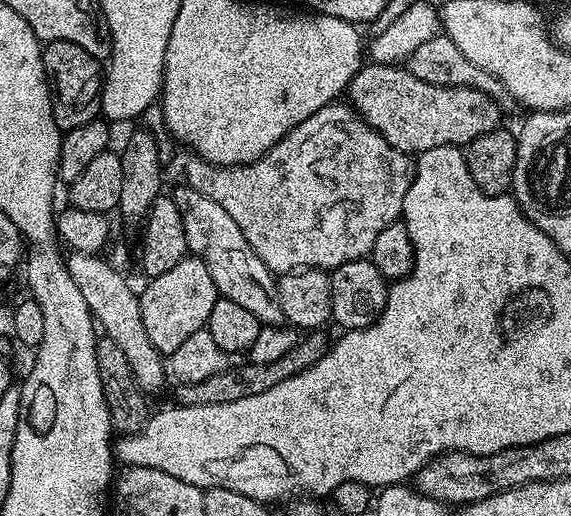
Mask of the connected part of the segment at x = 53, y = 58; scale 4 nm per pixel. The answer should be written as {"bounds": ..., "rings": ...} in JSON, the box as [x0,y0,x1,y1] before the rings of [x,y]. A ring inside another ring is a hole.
{"bounds":[42,41,104,132],"rings":[[[52,41],[43,46],[42,64],[52,88],[54,120],[62,132],[71,131],[99,118],[104,67],[96,57],[92,57],[92,53],[84,53],[84,49],[80,49],[80,45],[72,45],[72,41]]]}

